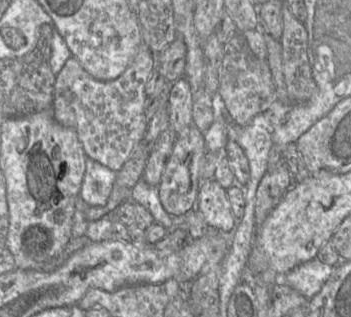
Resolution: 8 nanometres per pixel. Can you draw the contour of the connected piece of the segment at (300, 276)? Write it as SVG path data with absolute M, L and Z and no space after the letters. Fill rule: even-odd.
M315 257L286 273L284 282L311 300L332 276L335 267L323 264Z

